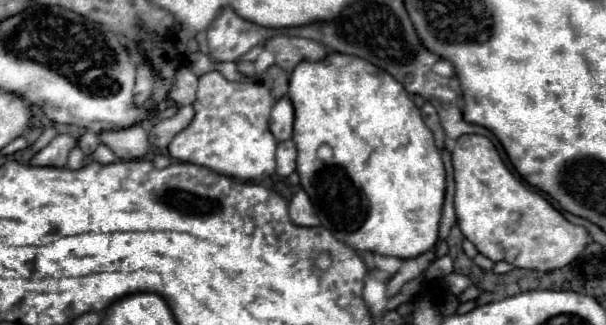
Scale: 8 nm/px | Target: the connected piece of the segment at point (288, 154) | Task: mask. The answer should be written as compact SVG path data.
M292 140L280 142L276 148L276 174L286 178L296 170L296 146Z

